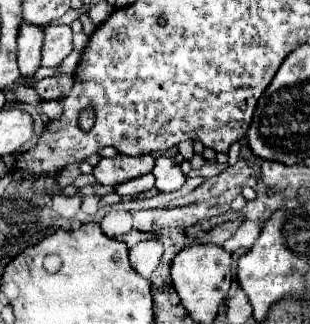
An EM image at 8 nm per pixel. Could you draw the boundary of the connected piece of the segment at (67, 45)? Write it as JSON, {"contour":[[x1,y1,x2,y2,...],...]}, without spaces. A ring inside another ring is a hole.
{"contour":[[46,26,42,46,42,66,54,68,72,52,72,30,70,26]]}

